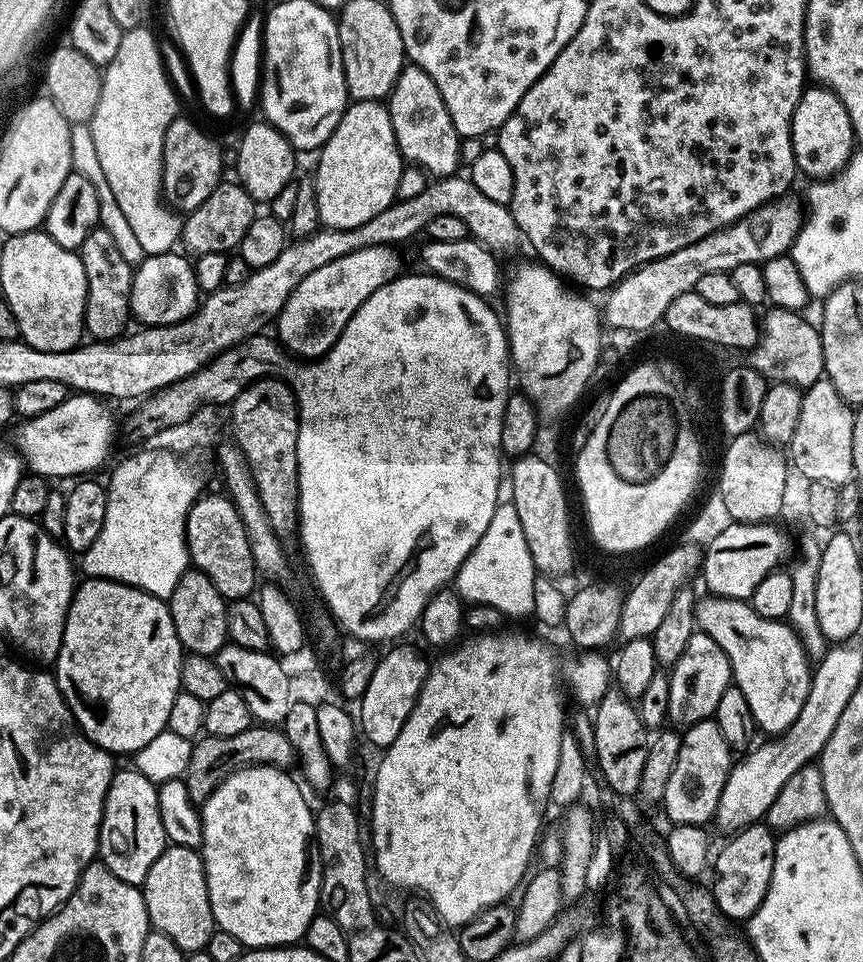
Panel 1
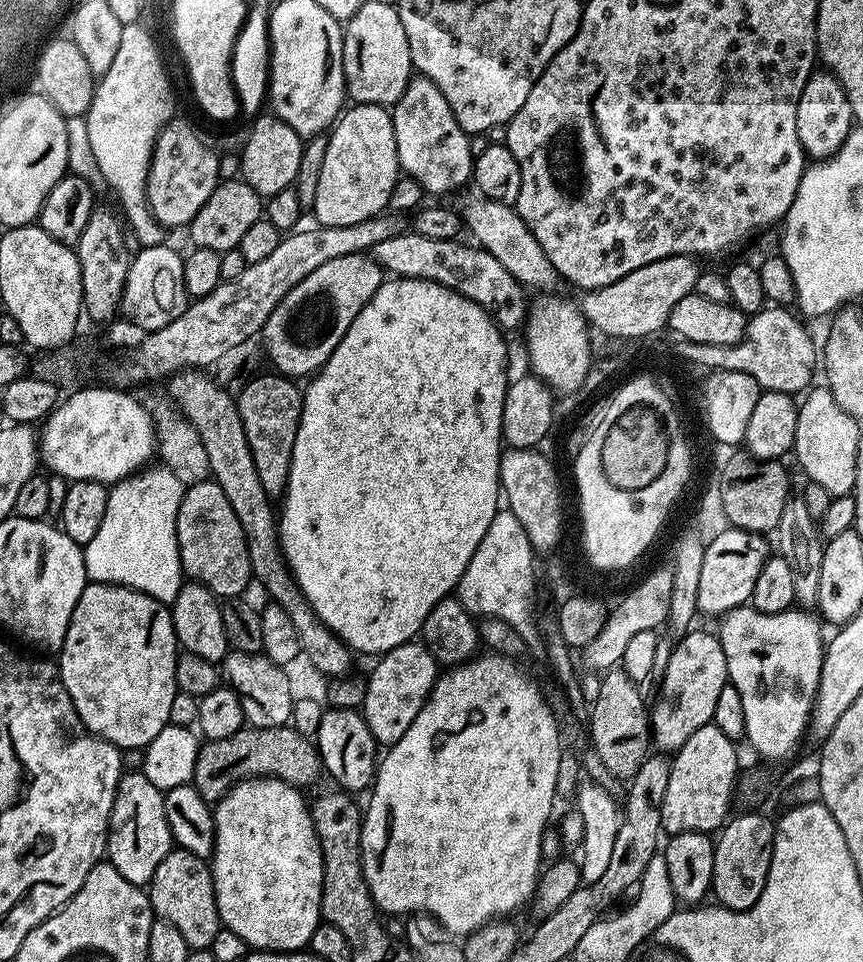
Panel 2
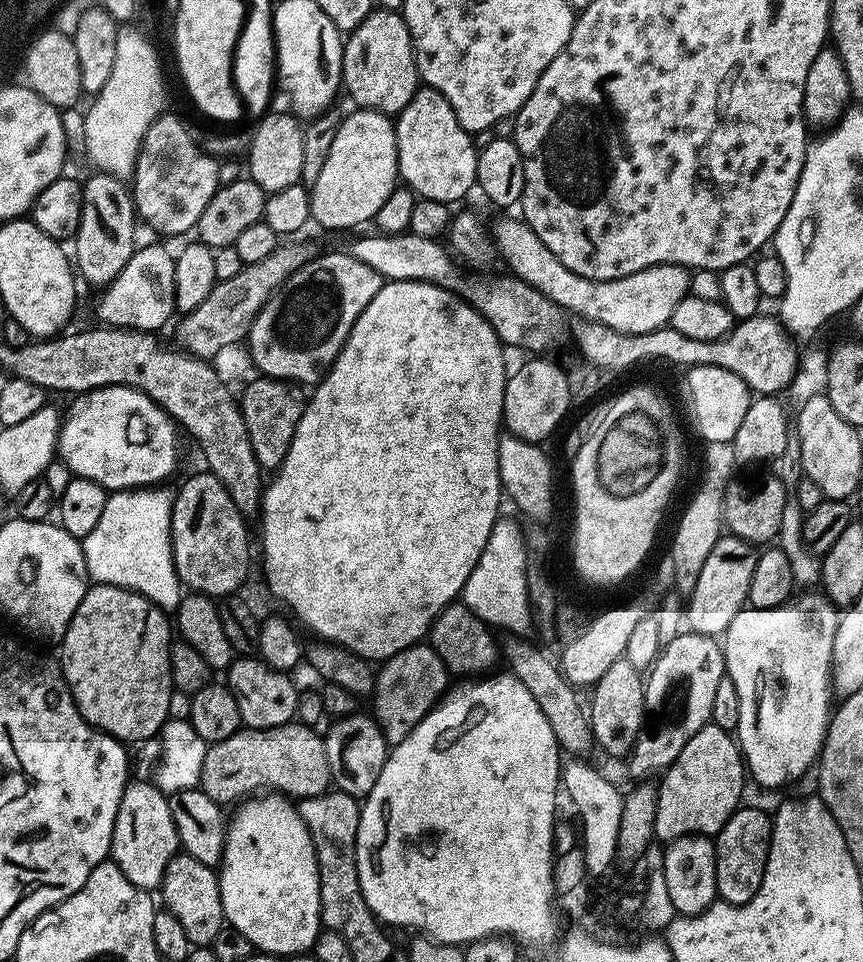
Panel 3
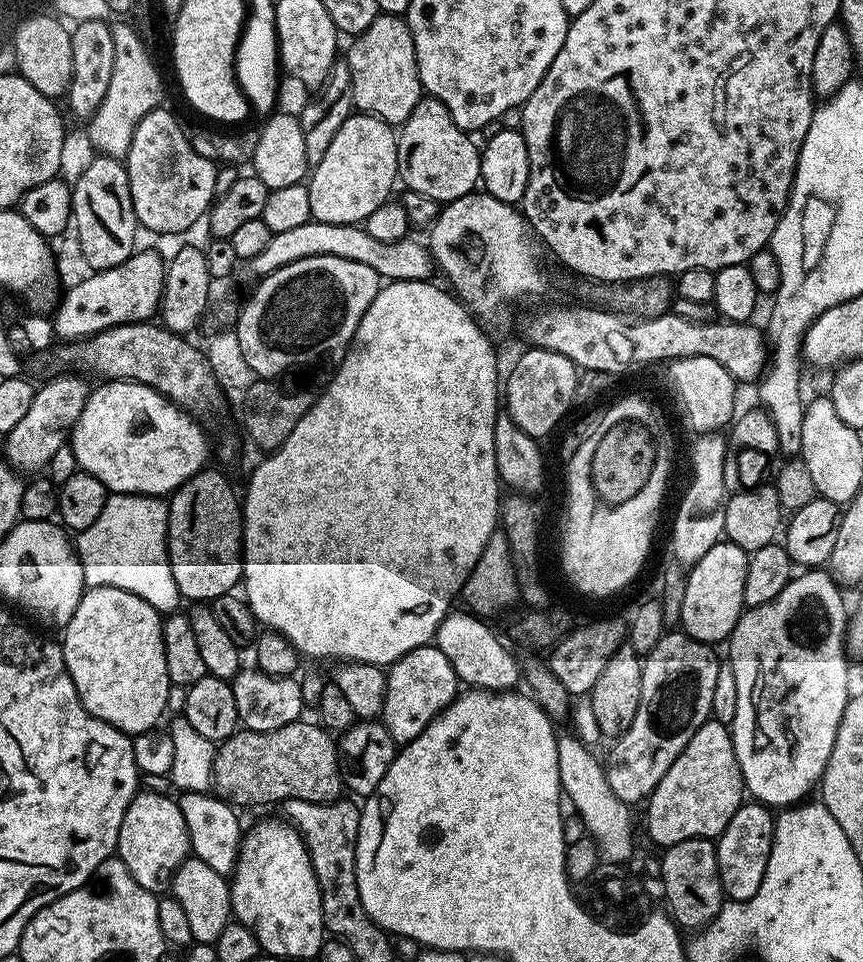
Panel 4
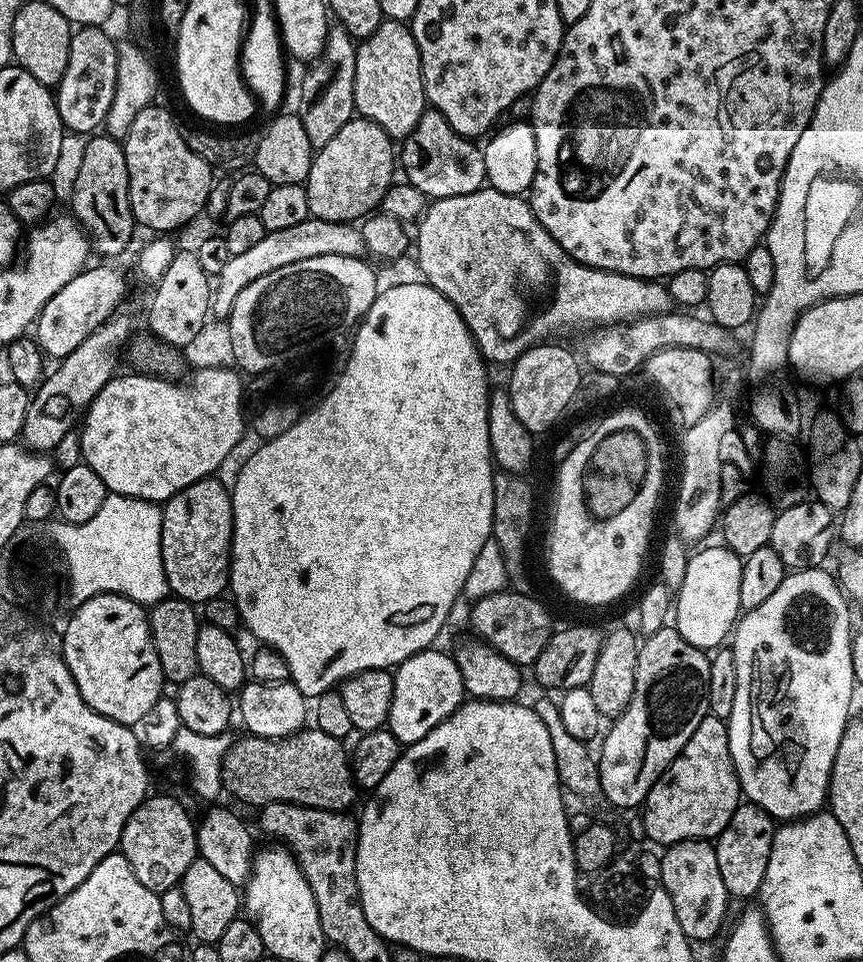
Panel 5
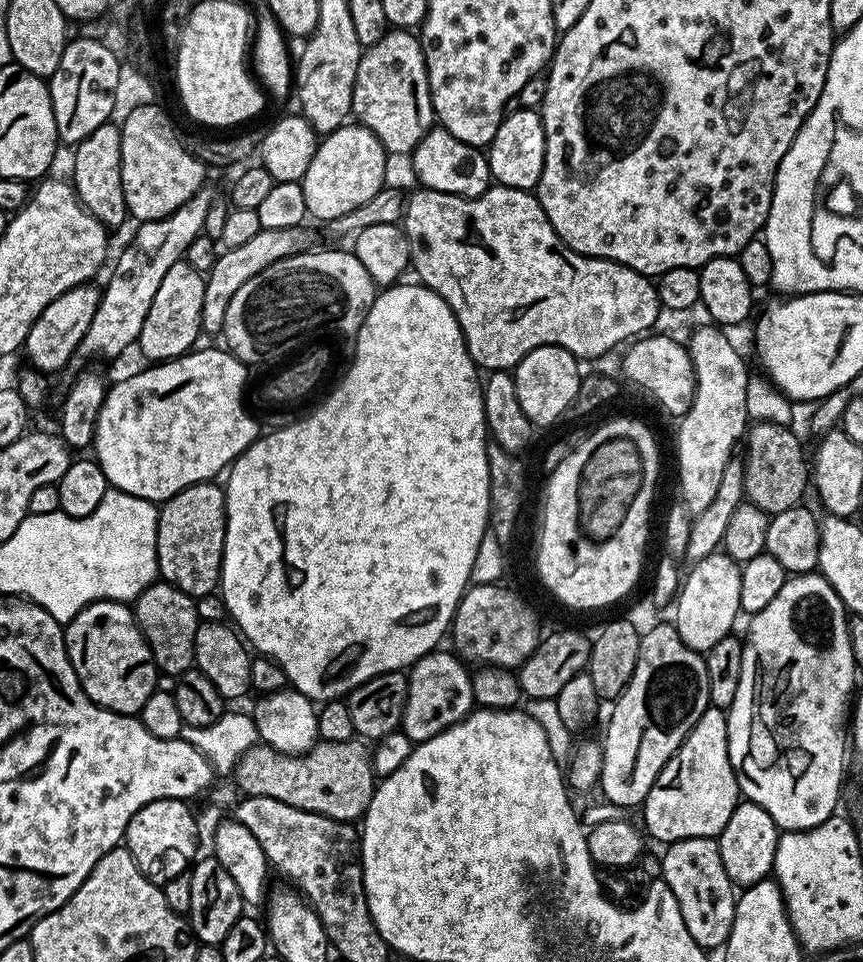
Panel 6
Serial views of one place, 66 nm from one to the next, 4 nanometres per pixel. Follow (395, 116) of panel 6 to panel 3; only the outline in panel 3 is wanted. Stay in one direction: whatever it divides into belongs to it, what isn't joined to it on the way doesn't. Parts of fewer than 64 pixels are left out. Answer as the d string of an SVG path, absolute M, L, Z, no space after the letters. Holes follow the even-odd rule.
M374 10L343 41L342 84L356 104L377 108L380 114L398 114L408 104L408 68L410 72L410 37L408 24L396 10Z

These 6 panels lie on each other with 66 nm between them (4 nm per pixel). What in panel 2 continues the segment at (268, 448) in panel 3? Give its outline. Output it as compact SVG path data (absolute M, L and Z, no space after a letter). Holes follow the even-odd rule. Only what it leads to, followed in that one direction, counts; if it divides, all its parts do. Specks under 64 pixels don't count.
M283 374L256 376L235 397L236 409L246 430L248 445L262 478L262 486L269 494L281 493L288 484L288 471L292 461L294 442L300 425L300 415L304 409L304 392L295 379Z

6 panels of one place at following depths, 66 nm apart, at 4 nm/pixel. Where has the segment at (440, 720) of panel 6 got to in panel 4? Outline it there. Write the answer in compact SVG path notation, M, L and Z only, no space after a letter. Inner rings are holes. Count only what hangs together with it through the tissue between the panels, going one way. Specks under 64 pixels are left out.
M435 646L410 650L387 669L388 689L384 699L382 723L397 745L410 743L436 716L439 716L458 695L458 681L450 658ZM457 688L457 689L456 689Z

